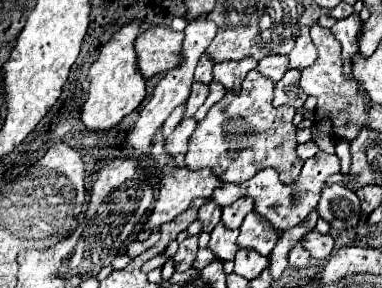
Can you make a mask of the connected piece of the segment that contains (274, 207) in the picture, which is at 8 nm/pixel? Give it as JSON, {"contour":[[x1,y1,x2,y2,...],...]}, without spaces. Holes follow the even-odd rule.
{"contour":[[319,152,317,156,305,160,303,170,299,174,299,178,293,184,285,185,279,179,279,174,275,169,267,168,259,174,255,174,251,180,247,180,245,184,223,184,221,188,217,188,217,192,213,194,213,200,219,202,219,206,227,206,233,200,239,200,241,196,251,196,255,198,257,204,257,212,269,220,277,230,289,230,297,224,301,224,315,208,321,196,321,190,327,182,327,178,331,174,339,172,339,158,335,154,325,154],[289,192,289,194,287,194]]}

